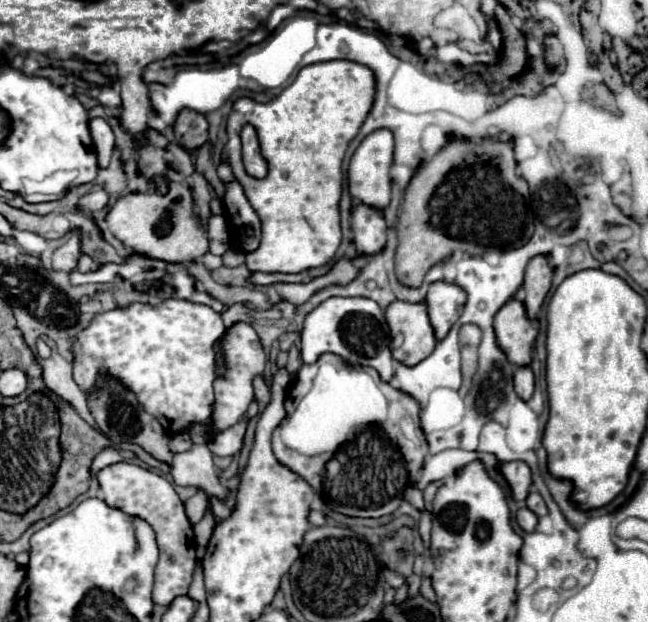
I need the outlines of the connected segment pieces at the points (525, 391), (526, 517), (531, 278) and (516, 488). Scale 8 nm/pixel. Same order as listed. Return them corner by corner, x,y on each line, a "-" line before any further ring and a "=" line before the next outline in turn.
528,366
516,370
516,374
514,374
514,390
516,390
516,394
524,402
532,398
532,392
534,392
534,376
532,376
532,370
=
524,506
524,508
520,508
520,510
516,512
516,522
518,522
518,526
520,526
524,532
534,532
534,528
536,528
536,524
538,524
538,516
=
544,256
532,258
526,268
526,278
522,286
526,316
530,320
538,318
538,312
546,300
550,284
552,284
552,268
548,266
548,260
=
502,462
500,464
500,474
506,478
514,500
526,500
530,486
532,486
532,478
530,478
530,468
526,466
526,462

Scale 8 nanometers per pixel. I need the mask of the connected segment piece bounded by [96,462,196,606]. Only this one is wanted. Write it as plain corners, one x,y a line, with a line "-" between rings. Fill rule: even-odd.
130,462
110,464
104,470
100,470
96,478
100,482
104,502
108,506
146,520
156,532
160,560
156,564
156,578
154,578
154,592
152,592
154,604
170,606
176,596
188,594
192,572
196,568
196,544
194,544
192,524
184,514
184,504
178,498
173,484
166,478

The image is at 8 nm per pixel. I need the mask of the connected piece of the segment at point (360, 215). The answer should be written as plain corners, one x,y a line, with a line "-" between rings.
360,204
352,214
352,232
358,256
370,256
386,244
386,222
380,210

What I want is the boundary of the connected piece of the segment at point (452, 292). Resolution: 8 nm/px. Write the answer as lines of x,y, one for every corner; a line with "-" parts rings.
446,282
430,284
426,306
430,310
430,324
434,326
436,340
442,340
450,332
452,324
462,314
464,302
466,302
466,294
460,286

